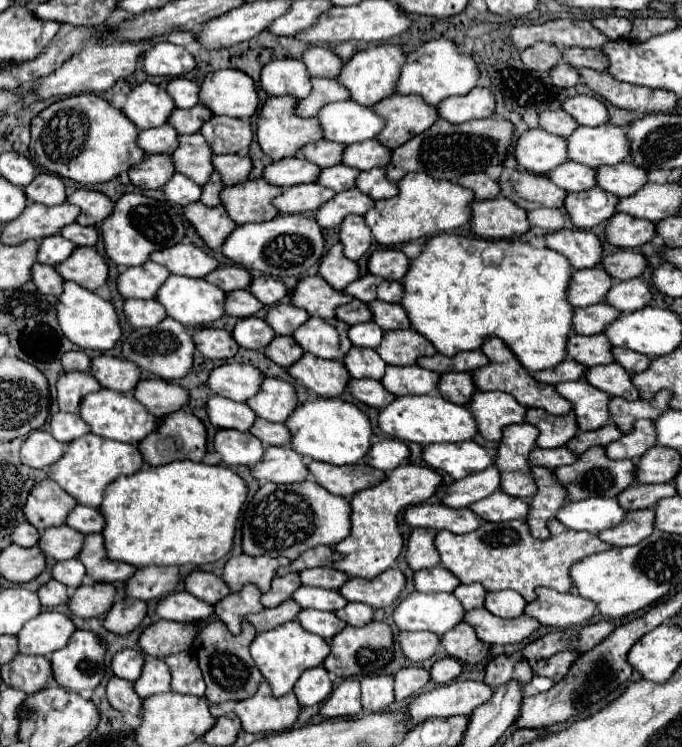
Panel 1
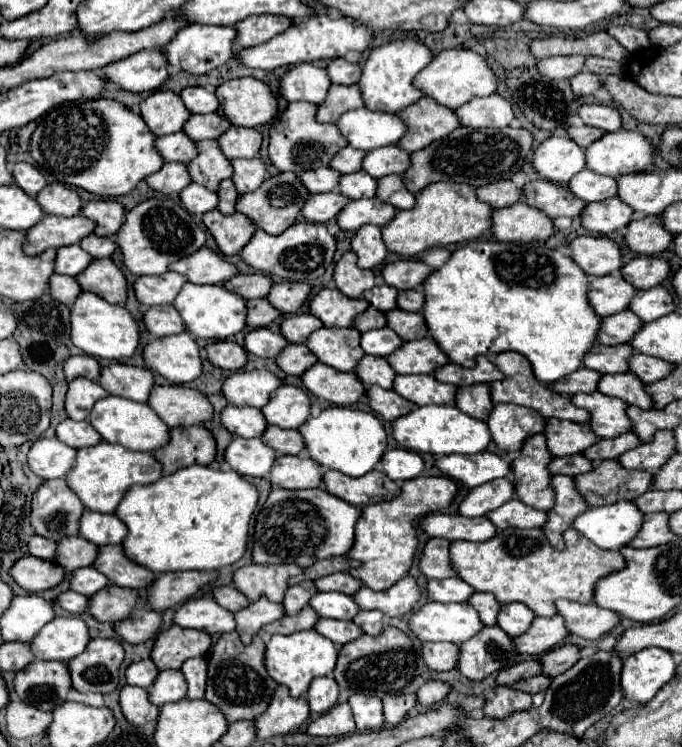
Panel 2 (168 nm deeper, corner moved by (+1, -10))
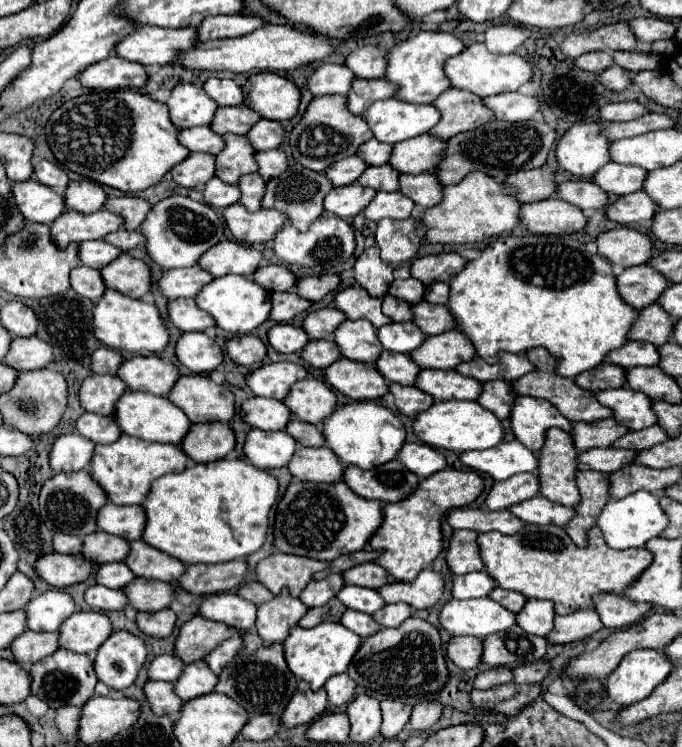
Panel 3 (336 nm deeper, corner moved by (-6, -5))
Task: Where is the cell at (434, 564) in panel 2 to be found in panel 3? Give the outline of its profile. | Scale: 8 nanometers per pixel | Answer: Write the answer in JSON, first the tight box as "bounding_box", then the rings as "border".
{"bounding_box":[446,531,484,575],"border":[[[454,531],[446,551],[446,563],[452,573],[464,575],[476,569],[484,571],[484,563],[476,553],[476,547],[478,547],[476,537],[478,537],[476,531]]]}

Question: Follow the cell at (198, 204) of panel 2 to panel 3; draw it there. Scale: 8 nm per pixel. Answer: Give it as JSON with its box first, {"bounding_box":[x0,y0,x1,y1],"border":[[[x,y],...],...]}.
{"bounding_box":[202,177,240,209],"border":[[[212,177],[212,181],[208,181],[208,185],[204,185],[202,195],[204,195],[206,205],[222,209],[240,199],[240,189],[236,185],[228,185],[228,183],[220,181],[218,177]]]}

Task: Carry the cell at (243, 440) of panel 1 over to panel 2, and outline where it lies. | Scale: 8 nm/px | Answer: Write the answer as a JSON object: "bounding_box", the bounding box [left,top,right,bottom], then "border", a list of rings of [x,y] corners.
{"bounding_box":[225,436,277,476],"border":[[[235,436],[225,450],[225,460],[243,476],[267,476],[277,452],[263,444],[261,438],[239,438]]]}

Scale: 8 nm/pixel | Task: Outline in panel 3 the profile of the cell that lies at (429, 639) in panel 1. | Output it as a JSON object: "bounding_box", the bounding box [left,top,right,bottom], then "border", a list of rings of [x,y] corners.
{"bounding_box":[446,637,482,669],"border":[[[452,637],[446,645],[448,659],[460,669],[474,669],[482,657],[482,639],[478,637]]]}

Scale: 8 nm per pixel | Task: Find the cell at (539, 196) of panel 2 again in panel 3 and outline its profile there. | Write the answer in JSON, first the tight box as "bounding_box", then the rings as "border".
{"bounding_box":[556,179,608,211],"border":[[[568,179],[558,183],[556,197],[562,201],[570,201],[570,205],[576,205],[582,211],[594,211],[608,203],[608,195],[596,187],[592,181],[582,179]]]}

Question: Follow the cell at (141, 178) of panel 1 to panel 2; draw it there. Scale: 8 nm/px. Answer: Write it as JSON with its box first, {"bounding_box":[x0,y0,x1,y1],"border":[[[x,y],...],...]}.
{"bounding_box":[147,162,191,196],"border":[[[167,162],[163,168],[147,178],[147,184],[167,196],[177,196],[185,186],[191,184],[191,176],[187,172],[187,164]]]}

